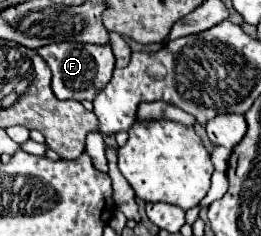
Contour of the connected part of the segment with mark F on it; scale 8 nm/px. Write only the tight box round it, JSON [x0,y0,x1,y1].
[36,42,114,100]

